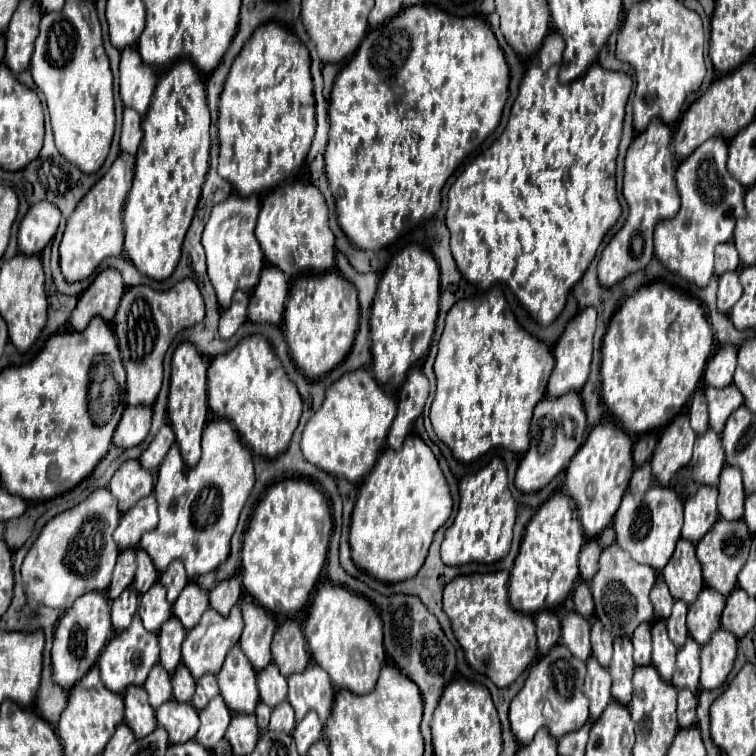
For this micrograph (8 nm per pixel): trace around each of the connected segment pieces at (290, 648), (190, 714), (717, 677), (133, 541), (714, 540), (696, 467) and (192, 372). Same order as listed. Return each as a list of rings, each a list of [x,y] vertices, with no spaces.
[[[287,619],[285,623],[277,627],[273,635],[271,651],[273,651],[273,663],[279,667],[281,675],[285,677],[293,673],[301,673],[309,665],[309,659],[311,659],[303,629],[293,619]]]
[[[171,699],[155,711],[155,717],[157,723],[169,733],[169,743],[185,743],[197,735],[199,717],[191,703],[179,703]]]
[[[719,627],[707,645],[701,647],[701,689],[717,689],[733,669],[737,637]]]
[[[153,495],[139,499],[129,511],[121,515],[119,527],[115,529],[115,543],[123,551],[125,547],[137,547],[141,535],[157,525],[157,501]]]
[[[719,519],[719,523],[715,523],[715,527],[711,527],[711,531],[707,531],[707,535],[697,543],[697,559],[703,567],[705,585],[713,587],[715,591],[719,591],[721,595],[727,597],[737,583],[737,573],[741,571],[743,563],[747,561],[749,545],[751,545],[751,535],[743,521]]]
[[[709,427],[705,433],[697,435],[695,439],[695,449],[691,459],[693,477],[697,483],[717,485],[723,465],[725,465],[725,455],[723,455],[721,437]]]
[[[181,343],[173,351],[171,359],[171,387],[167,417],[175,431],[181,455],[189,467],[193,467],[201,457],[201,431],[207,423],[207,365],[191,343]]]

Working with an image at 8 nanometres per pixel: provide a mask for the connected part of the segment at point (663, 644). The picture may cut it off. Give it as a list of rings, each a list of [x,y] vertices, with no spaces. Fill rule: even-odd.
[[[657,619],[651,625],[651,635],[653,635],[651,663],[659,671],[659,675],[665,681],[669,681],[671,675],[673,675],[673,669],[675,669],[675,653],[677,653],[677,647],[667,637],[667,629],[665,629],[665,621],[663,619]]]

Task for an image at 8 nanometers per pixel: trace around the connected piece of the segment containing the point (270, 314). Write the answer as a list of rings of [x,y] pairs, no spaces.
[[[263,267],[259,283],[249,303],[249,319],[253,323],[277,325],[283,317],[285,299],[289,293],[289,277],[277,267]]]

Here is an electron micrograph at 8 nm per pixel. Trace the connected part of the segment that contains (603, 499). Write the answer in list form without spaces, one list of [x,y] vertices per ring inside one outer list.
[[[599,423],[591,429],[583,447],[575,453],[575,459],[571,459],[565,471],[565,485],[569,491],[567,495],[575,499],[585,537],[589,539],[599,537],[601,531],[611,523],[615,511],[619,509],[621,497],[627,491],[633,471],[631,449],[633,449],[633,441],[619,425]]]

